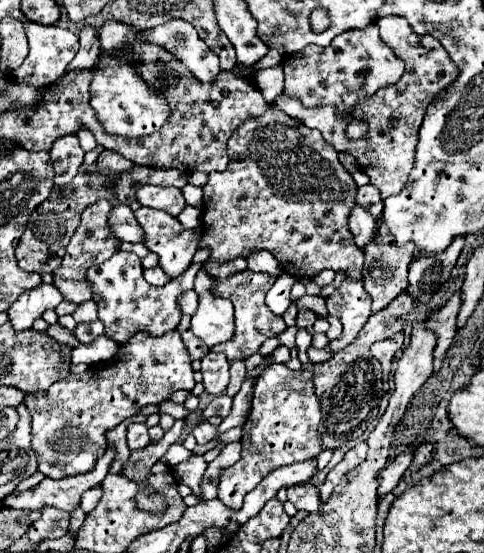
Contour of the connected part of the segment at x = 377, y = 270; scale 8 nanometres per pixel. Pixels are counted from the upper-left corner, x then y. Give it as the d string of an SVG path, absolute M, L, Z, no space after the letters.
M379 220L377 224L377 238L369 242L365 248L365 266L363 266L363 280L365 280L365 290L373 298L373 312L379 312L387 308L399 294L403 294L409 286L407 282L407 270L413 260L413 246L407 246L403 250L397 250L393 246L393 236L385 228L385 224Z

